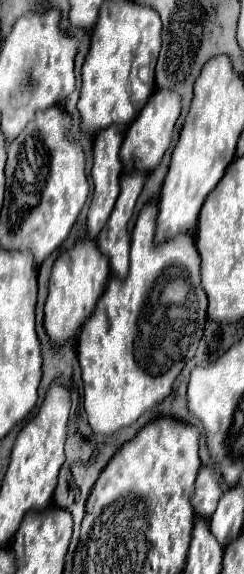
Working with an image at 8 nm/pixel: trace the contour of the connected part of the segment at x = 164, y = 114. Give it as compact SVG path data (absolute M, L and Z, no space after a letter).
M155 90L155 94L149 98L149 104L141 110L141 114L133 120L133 124L127 130L127 136L121 146L121 162L125 172L139 170L139 172L151 172L157 168L157 164L163 160L167 148L171 146L173 132L175 132L175 122L181 112L181 96L169 90Z

